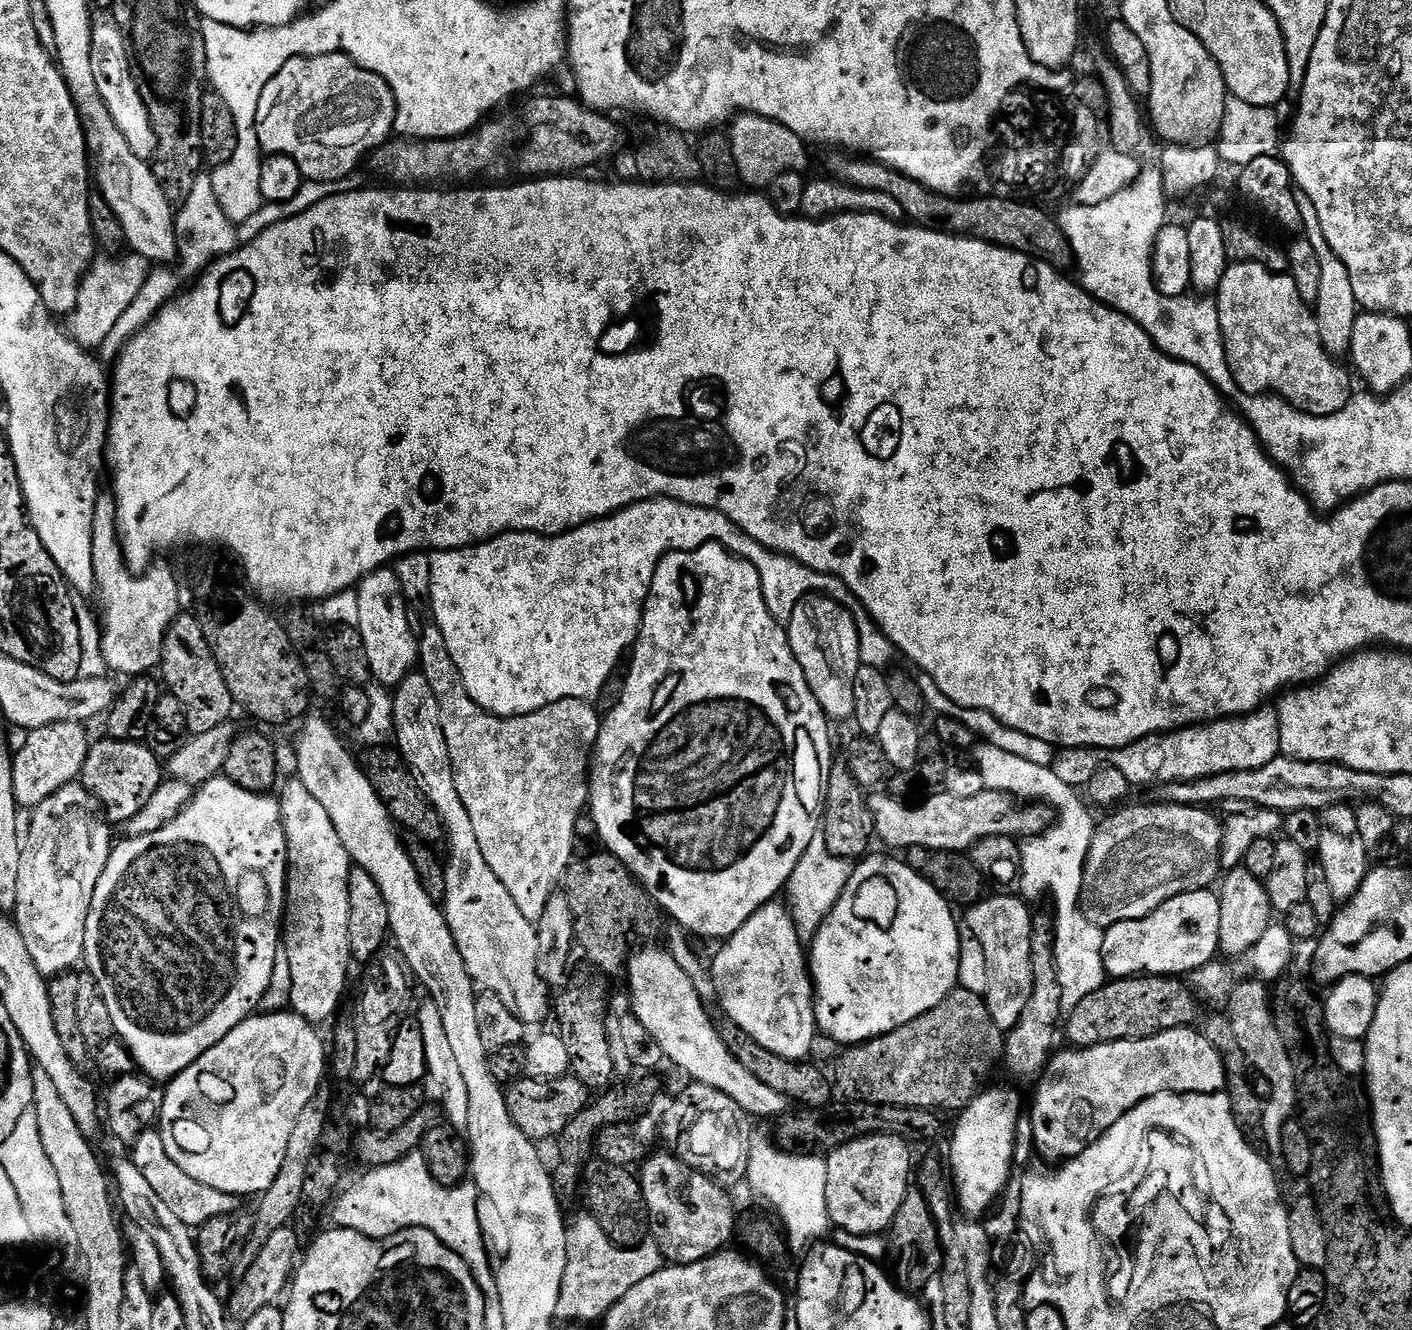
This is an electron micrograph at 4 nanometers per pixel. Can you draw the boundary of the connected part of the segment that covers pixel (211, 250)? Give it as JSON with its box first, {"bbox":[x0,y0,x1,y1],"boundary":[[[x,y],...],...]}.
{"bbox":[98,172,239,361],"boundary":[[[201,172],[197,176],[190,196],[181,203],[174,219],[176,266],[179,266],[180,270],[170,270],[171,267],[162,266],[149,273],[142,290],[138,292],[137,298],[134,298],[134,302],[131,303],[125,314],[122,314],[109,337],[100,345],[98,352],[103,361],[115,361],[128,341],[144,329],[165,305],[171,303],[179,295],[183,289],[182,284],[185,278],[197,279],[209,265],[223,256],[228,256],[239,247],[237,225],[229,220],[220,202],[218,202],[218,197],[214,193],[211,173]]]}

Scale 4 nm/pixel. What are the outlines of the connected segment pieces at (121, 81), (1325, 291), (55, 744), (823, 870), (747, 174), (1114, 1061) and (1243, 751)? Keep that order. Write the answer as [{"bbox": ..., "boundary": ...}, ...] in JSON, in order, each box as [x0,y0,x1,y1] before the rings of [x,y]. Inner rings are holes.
[{"bbox":[91,21,156,161],"boundary":[[[97,21],[93,25],[91,61],[99,93],[102,94],[115,124],[122,130],[130,150],[134,150],[138,158],[151,161],[156,152],[156,134],[150,120],[150,111],[132,69],[132,56],[127,39],[123,39],[119,30],[108,22]]]},{"bbox":[1296,191,1358,358],"boundary":[[[1297,191],[1296,201],[1304,223],[1303,235],[1314,246],[1318,262],[1321,263],[1321,286],[1314,305],[1318,334],[1322,338],[1322,346],[1333,358],[1344,358],[1349,355],[1351,350],[1351,338],[1358,315],[1354,286],[1350,282],[1350,270],[1346,270],[1346,266],[1342,266],[1342,258],[1338,258],[1338,254],[1334,254],[1334,250],[1330,248],[1330,242],[1326,242],[1326,234],[1322,234],[1322,222],[1318,222],[1320,212],[1314,206],[1314,202],[1302,191]]]},{"bbox":[12,722,90,809],"boundary":[[[58,722],[54,726],[42,726],[27,733],[24,745],[15,749],[12,757],[14,770],[14,798],[21,809],[36,808],[50,794],[62,790],[62,786],[73,783],[84,768],[90,747],[87,730],[78,722]]]},{"bbox":[786,834,853,945],"boundary":[[[823,834],[816,835],[810,846],[806,846],[806,854],[802,854],[786,885],[786,900],[790,905],[793,922],[796,923],[798,938],[803,945],[811,945],[818,930],[824,925],[824,919],[834,910],[842,890],[846,890],[852,869],[853,865],[849,861],[830,854]]]},{"bbox":[726,114,808,189],"boundary":[[[751,114],[737,115],[731,121],[726,135],[732,147],[738,174],[745,185],[748,183],[752,187],[749,189],[767,189],[778,174],[804,172],[807,169],[808,152],[806,149],[800,148],[804,147],[800,136],[794,134],[794,130],[790,130],[770,118]]]},{"bbox":[1030,1026,1228,1162],"boundary":[[[1192,1026],[1168,1028],[1141,1040],[1111,1040],[1109,1044],[1095,1044],[1089,1048],[1072,1046],[1067,1050],[1069,1052],[1057,1051],[1049,1060],[1043,1076],[1039,1077],[1030,1121],[1035,1151],[1041,1152],[1048,1160],[1060,1160],[1056,1162],[1067,1162],[1081,1156],[1091,1144],[1102,1138],[1102,1134],[1106,1134],[1106,1130],[1110,1130],[1110,1126],[1114,1126],[1114,1122],[1118,1122],[1118,1118],[1151,1096],[1163,1092],[1222,1092],[1228,1083],[1218,1050],[1214,1050],[1203,1031]]]},{"bbox":[1051,706,1279,789],"boundary":[[[1261,706],[1245,716],[1230,716],[1226,720],[1177,728],[1175,732],[1162,732],[1159,736],[1147,736],[1125,748],[1066,746],[1057,751],[1051,768],[1066,785],[1084,788],[1097,770],[1109,767],[1119,770],[1126,777],[1126,782],[1139,789],[1148,788],[1151,784],[1181,784],[1187,780],[1210,778],[1214,774],[1258,770],[1279,755],[1278,714],[1275,707]]]}]

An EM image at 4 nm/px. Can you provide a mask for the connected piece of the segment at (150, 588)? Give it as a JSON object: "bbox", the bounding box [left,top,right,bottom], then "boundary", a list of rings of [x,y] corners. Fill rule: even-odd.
{"bbox":[92,494,181,678],"boundary":[[[111,494],[96,497],[92,527],[92,557],[96,592],[104,603],[101,650],[109,673],[135,678],[151,673],[164,659],[164,639],[170,626],[181,615],[180,588],[168,568],[149,567],[143,574],[128,569],[120,534],[116,529],[116,498]]]}

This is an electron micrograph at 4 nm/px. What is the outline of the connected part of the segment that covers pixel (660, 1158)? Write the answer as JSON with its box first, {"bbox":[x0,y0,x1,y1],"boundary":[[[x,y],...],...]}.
{"bbox":[638,1153,738,1264],"boundary":[[[653,1153],[641,1165],[638,1179],[643,1186],[643,1196],[646,1198],[648,1210],[648,1227],[651,1239],[659,1246],[665,1261],[677,1264],[693,1264],[714,1256],[725,1247],[728,1239],[733,1239],[738,1228],[736,1212],[732,1209],[732,1200],[719,1188],[713,1177],[695,1171],[687,1163],[673,1153]]]}

